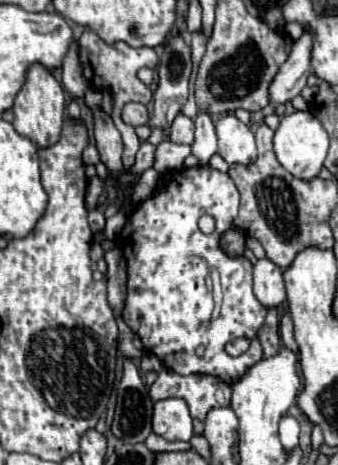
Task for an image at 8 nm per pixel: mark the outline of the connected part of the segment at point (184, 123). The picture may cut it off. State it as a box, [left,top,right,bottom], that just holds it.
[169,114,195,146]

